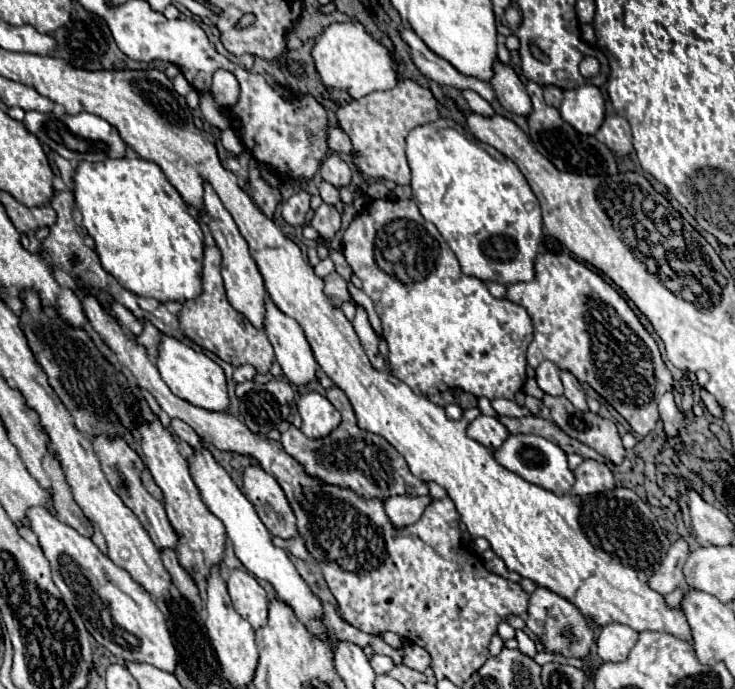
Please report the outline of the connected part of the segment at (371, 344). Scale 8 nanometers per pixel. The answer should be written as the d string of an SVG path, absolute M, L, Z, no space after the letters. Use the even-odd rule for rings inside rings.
M356 306L356 318L354 318L352 326L354 326L354 330L356 330L356 334L358 334L360 342L362 342L362 348L368 354L372 366L376 370L384 370L386 362L384 362L384 356L378 350L378 336L372 330L372 326L368 322L368 314L366 314L366 310L362 306Z

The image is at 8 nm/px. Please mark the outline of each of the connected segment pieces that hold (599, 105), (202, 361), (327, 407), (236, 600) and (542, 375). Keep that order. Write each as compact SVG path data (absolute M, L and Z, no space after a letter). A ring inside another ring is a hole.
M584 84L564 90L560 116L580 134L594 134L604 120L604 96L600 88Z
M162 336L156 366L160 370L162 380L168 384L168 388L176 396L182 396L182 400L190 400L190 404L198 404L198 408L206 408L210 412L228 412L230 400L228 400L224 370L216 362L212 362L206 354L184 346L176 338Z
M308 392L298 400L298 412L302 416L302 432L316 440L328 436L340 424L340 412L320 394Z
M232 570L228 574L228 594L234 610L252 624L260 628L266 624L266 590L256 582L256 578L246 570Z
M544 360L536 368L536 382L550 396L560 396L564 392L562 382L560 382L560 370L556 364L550 364L550 360Z

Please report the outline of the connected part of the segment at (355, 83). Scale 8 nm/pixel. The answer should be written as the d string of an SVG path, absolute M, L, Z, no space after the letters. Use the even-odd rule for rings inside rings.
M334 22L324 34L318 36L316 46L312 48L316 72L322 78L324 86L346 90L354 100L374 92L374 90L390 90L398 80L398 62L394 54L374 40L360 22Z

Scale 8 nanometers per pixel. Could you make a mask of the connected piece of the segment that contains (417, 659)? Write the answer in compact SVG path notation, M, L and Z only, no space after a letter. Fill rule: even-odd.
M404 642L402 652L404 652L404 656L402 656L404 666L408 666L412 670L418 670L418 672L424 672L430 666L430 654L424 648L420 648L416 644L410 644L410 642Z

